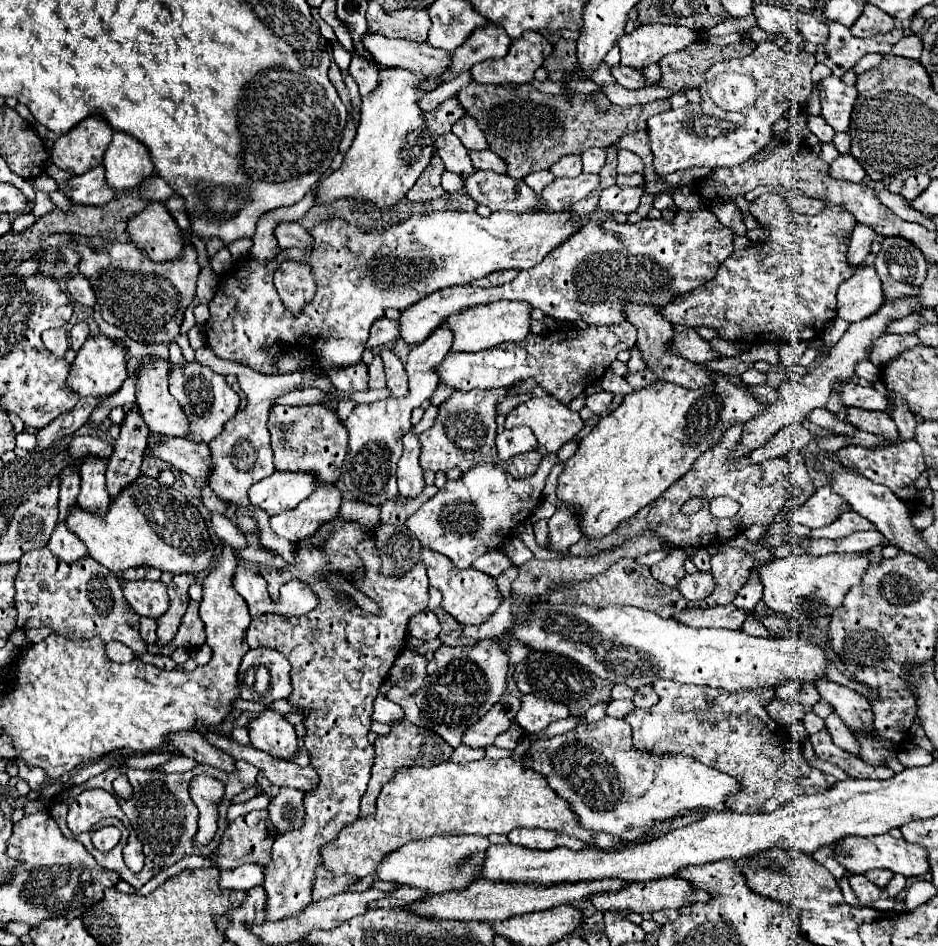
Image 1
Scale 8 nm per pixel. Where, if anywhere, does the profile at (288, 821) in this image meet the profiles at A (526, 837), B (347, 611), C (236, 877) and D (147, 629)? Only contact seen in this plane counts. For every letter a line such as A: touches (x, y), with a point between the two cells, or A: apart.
A: apart
B: touches (304, 818)
C: apart
D: apart

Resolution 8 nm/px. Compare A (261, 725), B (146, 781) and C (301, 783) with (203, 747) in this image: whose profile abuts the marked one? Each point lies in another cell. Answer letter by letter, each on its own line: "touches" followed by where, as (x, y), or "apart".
A: apart
B: touches (221, 769)
C: touches (215, 746)

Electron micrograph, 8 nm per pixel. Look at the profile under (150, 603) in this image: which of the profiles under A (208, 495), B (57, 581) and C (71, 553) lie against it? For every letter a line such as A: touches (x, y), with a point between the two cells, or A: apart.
A: apart
B: touches (127, 601)
C: apart

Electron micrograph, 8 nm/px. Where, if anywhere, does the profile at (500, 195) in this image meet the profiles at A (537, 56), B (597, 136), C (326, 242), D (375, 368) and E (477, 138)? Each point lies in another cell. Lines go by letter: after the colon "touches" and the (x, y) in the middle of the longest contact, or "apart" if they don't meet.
A: apart
B: touches (514, 178)
C: touches (516, 212)
D: apart
E: apart

